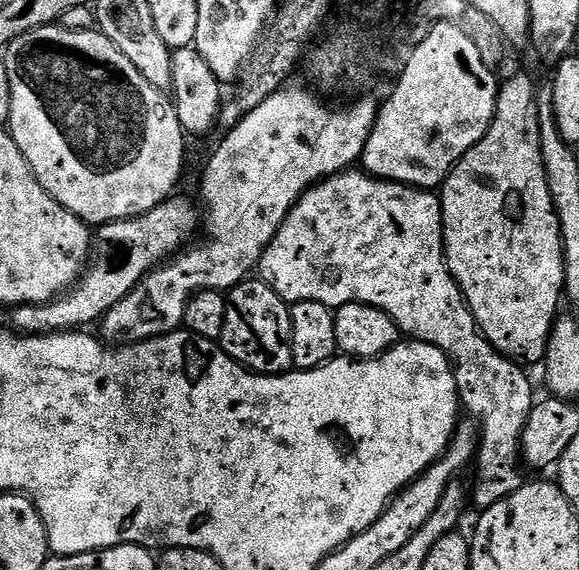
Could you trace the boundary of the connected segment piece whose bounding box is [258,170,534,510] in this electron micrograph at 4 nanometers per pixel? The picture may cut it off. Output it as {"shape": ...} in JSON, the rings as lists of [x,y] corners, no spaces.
{"shape":[[[345,170],[336,176],[327,176],[319,184],[311,187],[300,196],[295,206],[290,210],[290,214],[282,222],[282,226],[274,234],[274,238],[269,242],[268,248],[260,256],[258,265],[259,279],[269,284],[289,305],[298,302],[322,302],[327,308],[337,309],[347,304],[369,304],[378,310],[382,310],[400,327],[401,333],[405,337],[414,340],[424,340],[432,344],[442,354],[446,354],[448,361],[452,363],[452,373],[458,386],[461,405],[468,408],[477,416],[478,436],[484,440],[504,440],[504,444],[484,444],[479,445],[474,457],[474,469],[476,468],[476,481],[470,484],[470,504],[473,509],[483,510],[502,502],[510,494],[514,494],[526,482],[524,476],[525,469],[522,467],[522,457],[520,454],[520,439],[524,433],[526,422],[532,413],[534,397],[532,397],[532,384],[528,381],[528,376],[523,367],[515,360],[501,354],[493,344],[491,344],[482,333],[480,327],[476,325],[476,319],[472,317],[471,310],[464,300],[464,295],[460,292],[460,287],[456,285],[456,280],[452,276],[452,271],[448,268],[448,261],[444,258],[444,233],[442,231],[442,213],[440,210],[440,198],[435,191],[423,188],[409,188],[407,184],[395,184],[393,180],[381,180],[374,176],[369,176],[363,170]]]}

